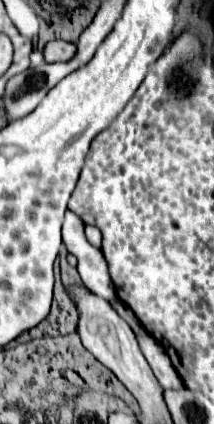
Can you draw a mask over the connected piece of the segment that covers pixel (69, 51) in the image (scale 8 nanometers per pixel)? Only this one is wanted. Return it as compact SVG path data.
M54 40L48 42L44 48L44 58L46 62L68 62L76 54L76 44L64 42L64 40Z

